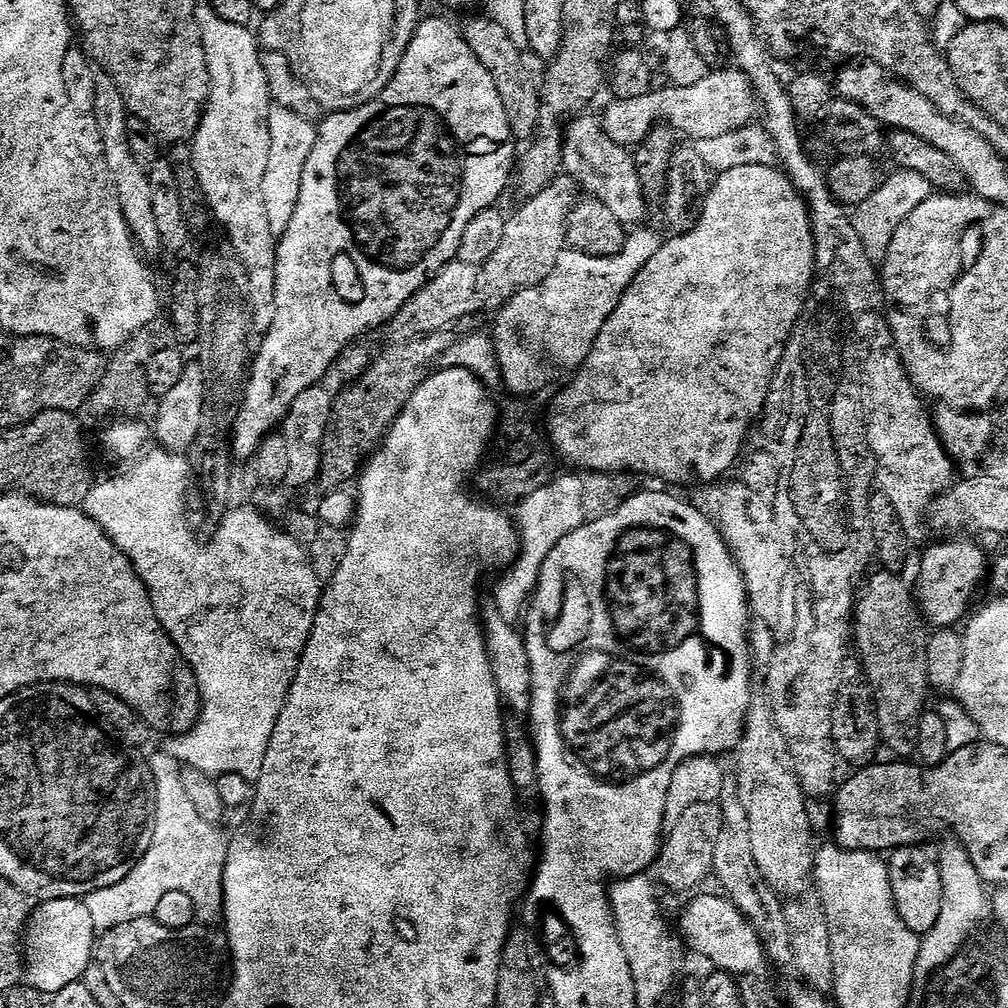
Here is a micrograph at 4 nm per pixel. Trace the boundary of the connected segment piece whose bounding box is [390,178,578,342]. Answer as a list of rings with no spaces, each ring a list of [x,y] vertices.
[[[557,178],[537,196],[527,197],[524,205],[504,222],[502,242],[498,250],[481,264],[453,260],[440,269],[416,296],[411,296],[390,321],[392,340],[403,342],[432,332],[443,332],[451,320],[464,320],[479,312],[495,313],[504,307],[514,294],[538,286],[556,266],[560,253],[565,251],[567,218],[578,201],[578,188],[571,179]]]

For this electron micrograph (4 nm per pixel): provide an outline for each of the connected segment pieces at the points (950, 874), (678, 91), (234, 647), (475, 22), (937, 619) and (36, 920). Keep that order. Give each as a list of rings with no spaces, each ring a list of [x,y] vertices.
[[[952,838],[950,842],[941,850],[938,855],[940,865],[940,878],[944,887],[944,901],[942,910],[938,914],[938,920],[934,926],[923,935],[920,941],[920,953],[916,959],[917,979],[927,981],[930,974],[935,974],[945,966],[951,965],[952,959],[958,955],[964,948],[968,939],[968,927],[972,923],[977,923],[981,915],[982,905],[984,903],[984,891],[986,885],[976,872],[976,867],[970,862],[966,850],[960,844],[960,841]]]
[[[732,66],[709,71],[700,82],[685,88],[657,87],[642,94],[642,98],[613,99],[612,105],[602,116],[602,129],[615,144],[635,146],[657,124],[666,124],[681,137],[689,136],[692,142],[718,138],[718,134],[730,134],[742,126],[753,123],[758,116],[758,101],[752,84],[743,72]]]
[[[149,451],[147,454],[141,455],[129,467],[133,468],[125,476],[112,476],[109,480],[101,479],[93,484],[90,494],[86,494],[82,507],[87,516],[94,518],[94,522],[98,522],[98,526],[102,526],[102,530],[106,530],[106,534],[118,546],[118,550],[122,550],[122,554],[126,554],[126,558],[132,563],[134,570],[142,578],[145,586],[148,587],[148,593],[152,596],[152,605],[156,611],[158,622],[168,631],[168,636],[175,642],[176,649],[184,655],[184,660],[192,668],[192,673],[195,674],[200,687],[199,720],[189,732],[183,732],[181,736],[169,735],[165,739],[168,741],[162,744],[163,751],[174,757],[181,766],[202,770],[202,774],[213,778],[222,774],[242,774],[249,778],[255,778],[259,776],[262,770],[262,762],[266,758],[266,750],[270,738],[274,734],[274,726],[278,722],[290,686],[296,677],[296,671],[300,665],[300,656],[304,653],[304,647],[312,633],[316,609],[320,606],[322,584],[316,581],[316,572],[312,569],[307,554],[304,553],[305,545],[283,527],[275,528],[277,525],[255,506],[236,509],[233,507],[221,523],[215,525],[214,531],[216,533],[213,534],[208,548],[203,548],[196,541],[196,536],[192,533],[191,526],[188,525],[188,512],[184,509],[184,491],[190,488],[188,457],[179,452],[155,451],[152,453]]]
[[[486,14],[472,16],[465,24],[462,24],[464,41],[470,50],[490,70],[490,78],[494,78],[494,86],[498,86],[498,98],[502,98],[502,106],[506,110],[506,118],[512,127],[513,137],[531,138],[536,135],[536,128],[540,125],[540,96],[538,93],[537,81],[532,81],[532,72],[528,69],[528,64],[524,61],[525,53]]]
[[[944,542],[930,547],[920,562],[914,583],[914,599],[925,621],[940,630],[961,623],[971,609],[970,602],[985,572],[986,556],[984,560],[983,552],[970,542]]]
[[[83,899],[46,900],[28,918],[28,927],[22,941],[26,983],[51,998],[70,983],[68,960],[89,960],[97,943],[96,927],[90,922],[90,910]]]

